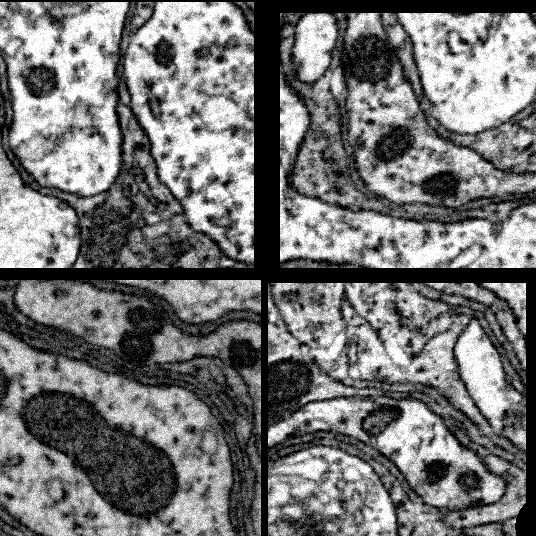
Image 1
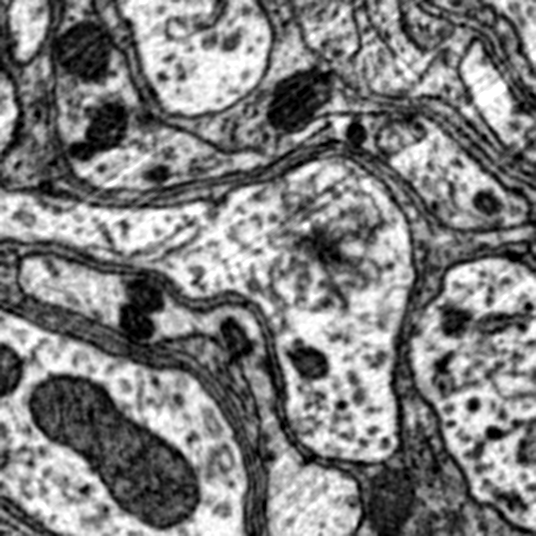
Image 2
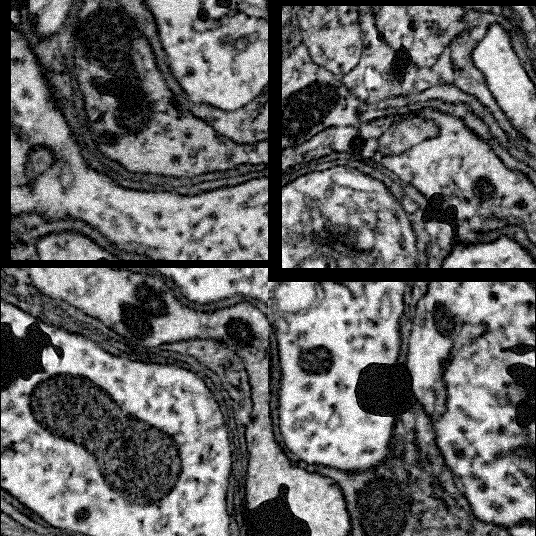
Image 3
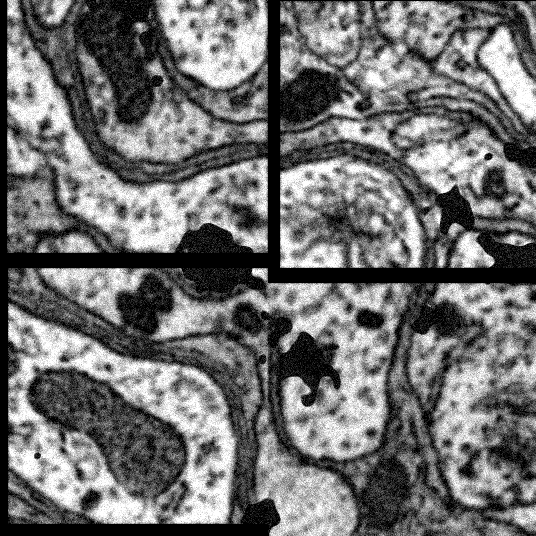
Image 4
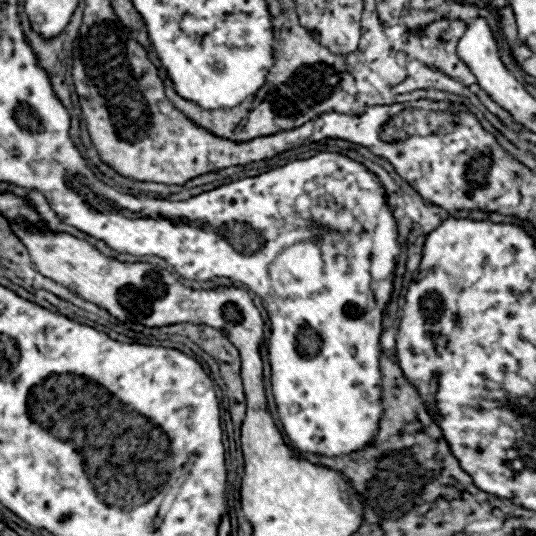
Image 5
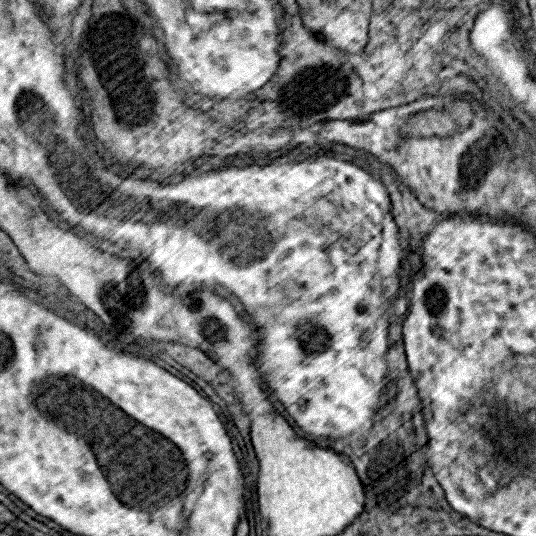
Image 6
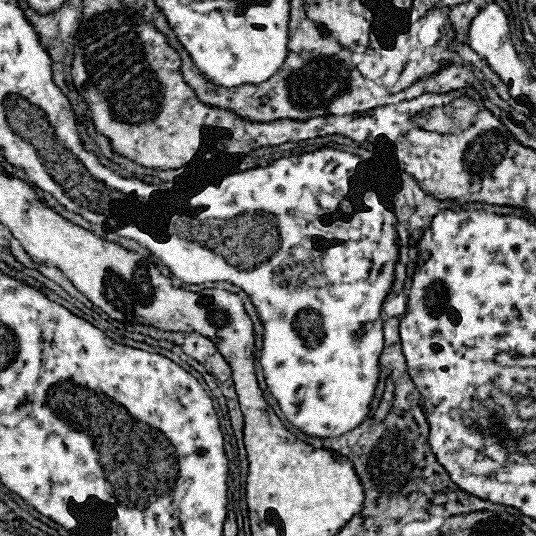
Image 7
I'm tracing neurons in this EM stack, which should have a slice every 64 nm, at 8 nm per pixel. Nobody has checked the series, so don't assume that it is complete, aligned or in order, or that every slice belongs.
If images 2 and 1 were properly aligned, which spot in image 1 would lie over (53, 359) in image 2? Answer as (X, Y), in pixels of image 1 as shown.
(41, 373)

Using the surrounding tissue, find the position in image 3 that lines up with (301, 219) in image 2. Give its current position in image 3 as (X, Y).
(314, 226)

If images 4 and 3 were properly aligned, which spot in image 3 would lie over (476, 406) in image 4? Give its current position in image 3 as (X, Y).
(484, 413)

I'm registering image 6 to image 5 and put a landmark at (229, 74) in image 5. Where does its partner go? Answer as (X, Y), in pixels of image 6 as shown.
(230, 71)

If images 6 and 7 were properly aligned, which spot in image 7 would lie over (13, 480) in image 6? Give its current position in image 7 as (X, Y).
(16, 481)

